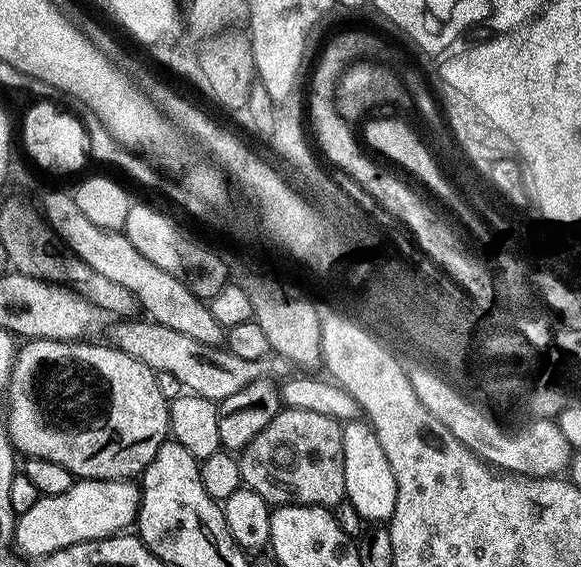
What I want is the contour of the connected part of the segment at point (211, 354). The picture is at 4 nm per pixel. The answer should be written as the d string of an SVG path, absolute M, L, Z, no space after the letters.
M118 319L113 323L115 325L108 337L109 344L124 351L124 355L132 355L132 359L140 359L140 363L157 374L167 373L180 379L185 392L195 393L209 401L228 399L228 395L244 391L248 383L286 379L292 373L290 361L284 357L269 355L260 359L240 359L240 356L230 353L226 347L200 343L189 335L172 331L172 327L164 327L149 319Z

